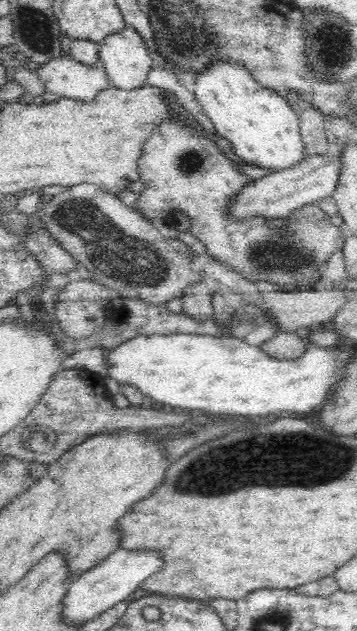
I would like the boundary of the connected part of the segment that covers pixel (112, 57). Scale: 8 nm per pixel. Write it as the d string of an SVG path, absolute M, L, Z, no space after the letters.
M128 25L104 38L100 43L99 60L109 81L124 91L147 84L146 76L152 70L153 63L146 41Z

